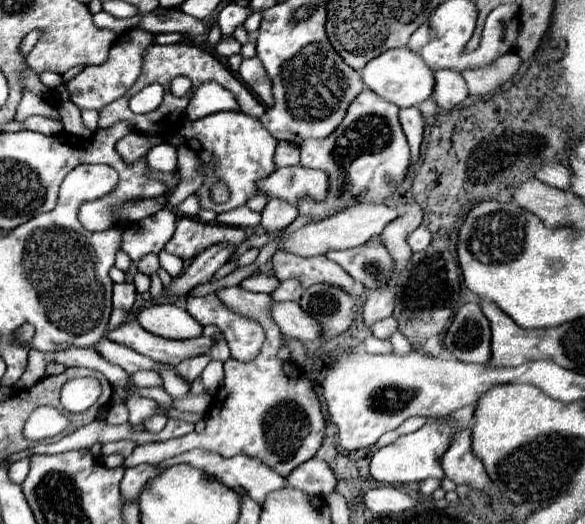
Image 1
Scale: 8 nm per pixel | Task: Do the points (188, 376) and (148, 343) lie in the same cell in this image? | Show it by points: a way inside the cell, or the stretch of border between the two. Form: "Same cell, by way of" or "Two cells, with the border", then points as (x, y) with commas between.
Two cells, with the border (175, 368), (181, 362), (184, 362), (189, 358), (194, 358), (195, 356), (200, 356), (201, 354), (210, 353)

